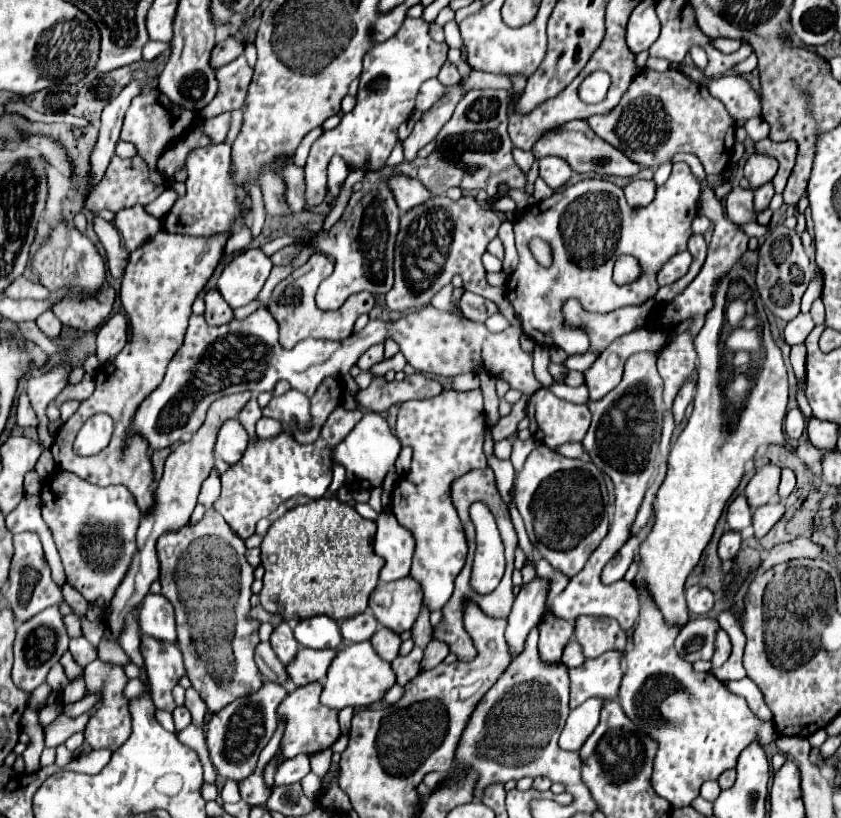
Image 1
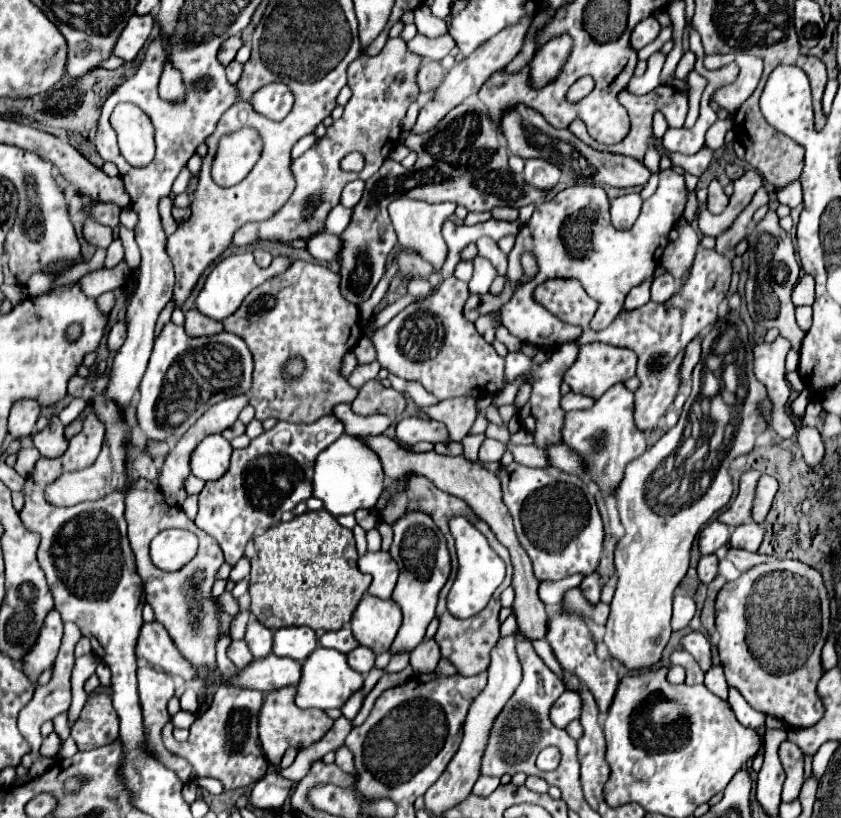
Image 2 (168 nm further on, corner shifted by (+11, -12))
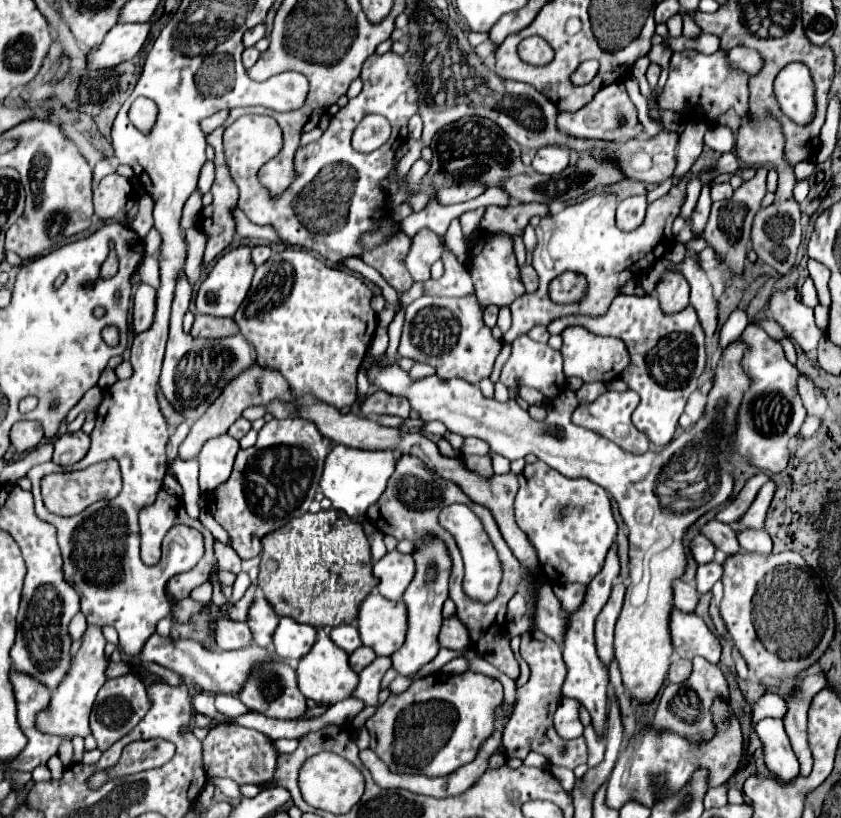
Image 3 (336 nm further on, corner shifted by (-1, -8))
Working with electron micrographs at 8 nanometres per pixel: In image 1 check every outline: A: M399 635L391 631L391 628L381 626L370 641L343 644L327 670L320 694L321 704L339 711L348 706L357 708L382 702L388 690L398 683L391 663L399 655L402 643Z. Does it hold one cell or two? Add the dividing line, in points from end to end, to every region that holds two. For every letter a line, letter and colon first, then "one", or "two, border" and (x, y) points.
A: two, border (370, 641), (369, 643), (372, 648), (390, 663)

